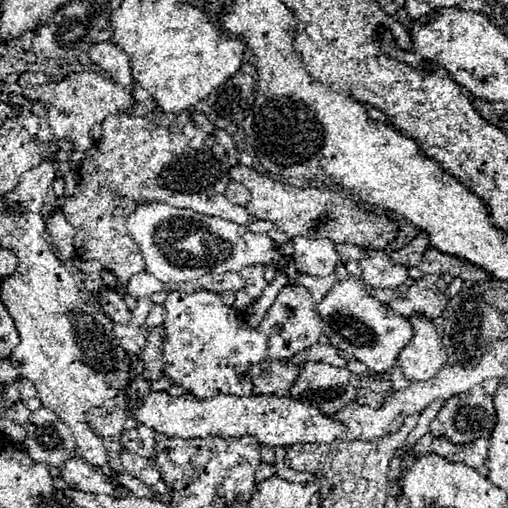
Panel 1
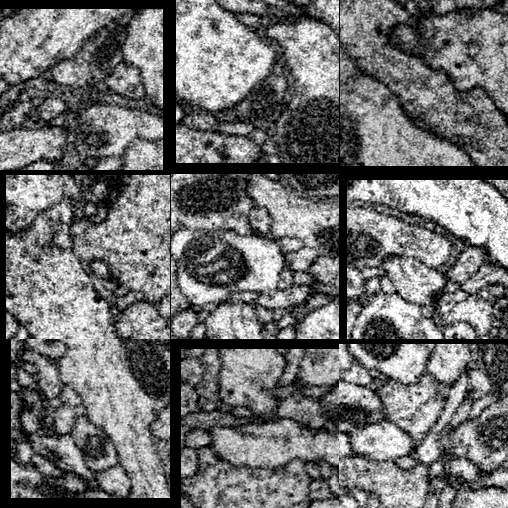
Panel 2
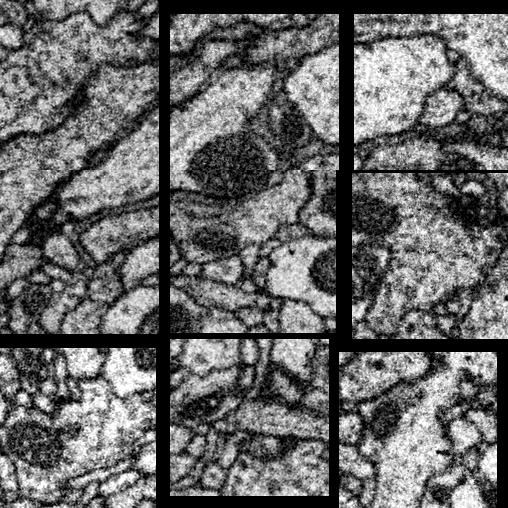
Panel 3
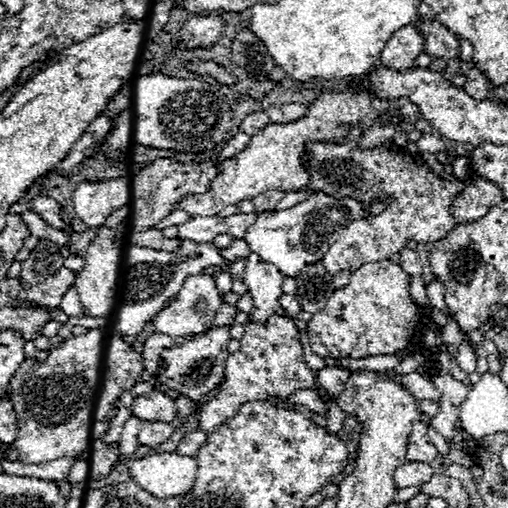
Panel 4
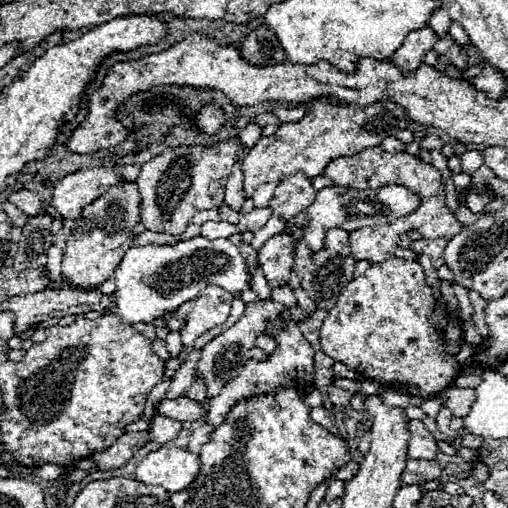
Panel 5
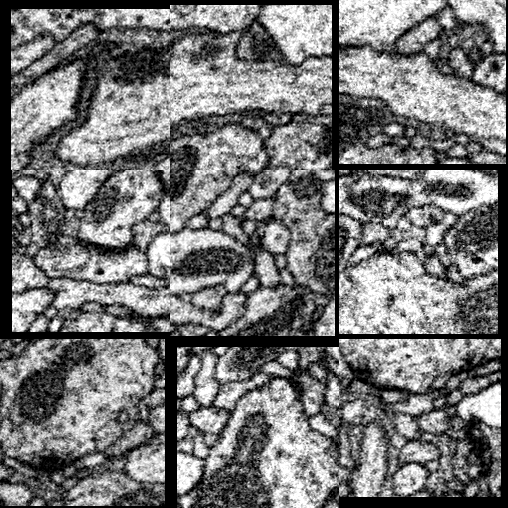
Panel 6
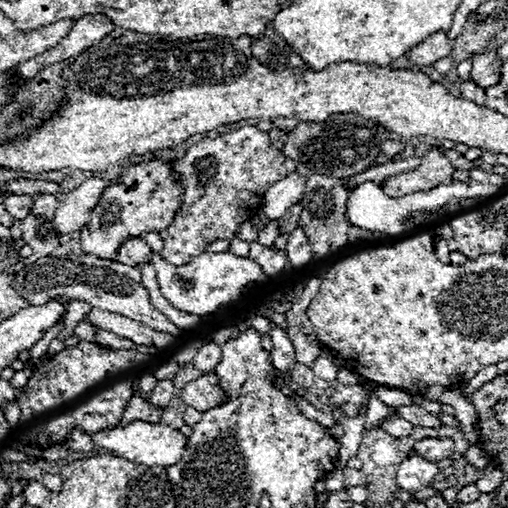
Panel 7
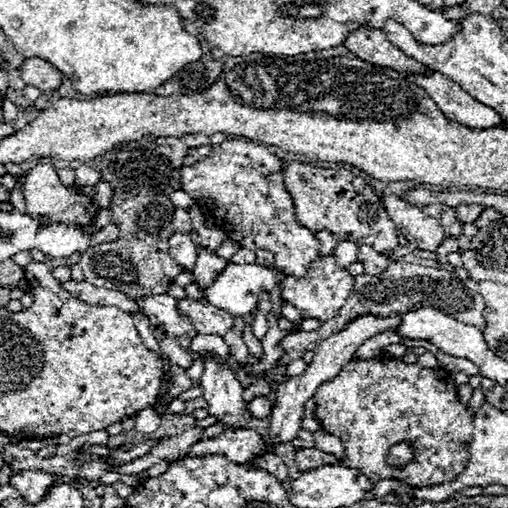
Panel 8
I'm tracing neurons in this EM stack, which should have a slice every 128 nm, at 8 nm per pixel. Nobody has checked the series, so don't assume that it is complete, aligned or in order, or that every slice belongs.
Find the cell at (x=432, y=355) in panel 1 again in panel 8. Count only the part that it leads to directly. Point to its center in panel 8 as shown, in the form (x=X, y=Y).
(x=335, y=200)

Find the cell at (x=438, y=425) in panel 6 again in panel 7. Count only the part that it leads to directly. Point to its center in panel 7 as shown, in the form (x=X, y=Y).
(x=418, y=417)

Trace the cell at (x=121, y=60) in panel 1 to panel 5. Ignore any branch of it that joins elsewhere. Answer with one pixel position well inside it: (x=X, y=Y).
(x=418, y=43)

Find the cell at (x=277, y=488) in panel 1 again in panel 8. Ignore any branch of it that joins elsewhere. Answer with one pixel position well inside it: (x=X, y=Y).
(x=331, y=486)

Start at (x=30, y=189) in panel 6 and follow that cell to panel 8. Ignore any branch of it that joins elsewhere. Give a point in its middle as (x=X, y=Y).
(x=467, y=214)

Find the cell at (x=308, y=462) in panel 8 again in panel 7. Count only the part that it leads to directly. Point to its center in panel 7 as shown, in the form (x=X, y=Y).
(x=139, y=410)

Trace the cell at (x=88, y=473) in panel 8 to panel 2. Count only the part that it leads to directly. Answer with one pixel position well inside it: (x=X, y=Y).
(x=99, y=451)

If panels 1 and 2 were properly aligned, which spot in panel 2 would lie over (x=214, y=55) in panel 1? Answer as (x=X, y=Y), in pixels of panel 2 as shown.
(x=246, y=65)

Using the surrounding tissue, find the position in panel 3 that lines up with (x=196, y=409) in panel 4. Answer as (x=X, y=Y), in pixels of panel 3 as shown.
(x=217, y=435)

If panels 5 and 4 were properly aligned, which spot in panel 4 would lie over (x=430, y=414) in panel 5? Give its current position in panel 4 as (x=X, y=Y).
(x=424, y=412)

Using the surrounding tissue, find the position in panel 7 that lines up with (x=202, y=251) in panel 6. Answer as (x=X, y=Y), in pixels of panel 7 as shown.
(x=221, y=279)

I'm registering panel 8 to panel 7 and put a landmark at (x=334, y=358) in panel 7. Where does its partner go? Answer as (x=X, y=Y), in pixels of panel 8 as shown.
(x=133, y=414)

